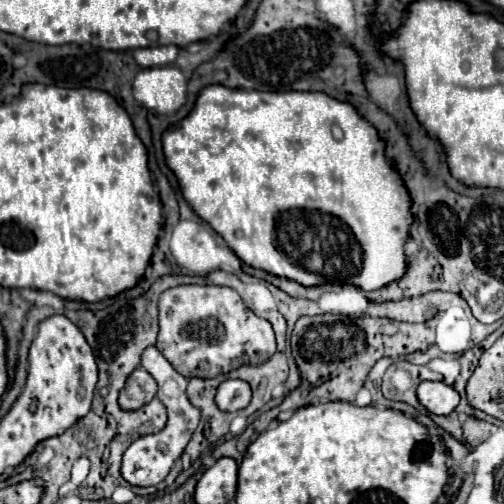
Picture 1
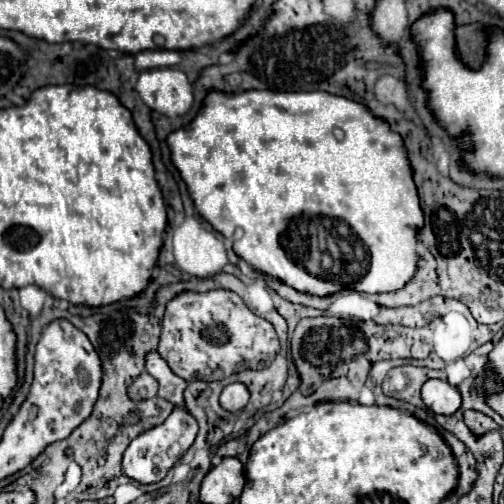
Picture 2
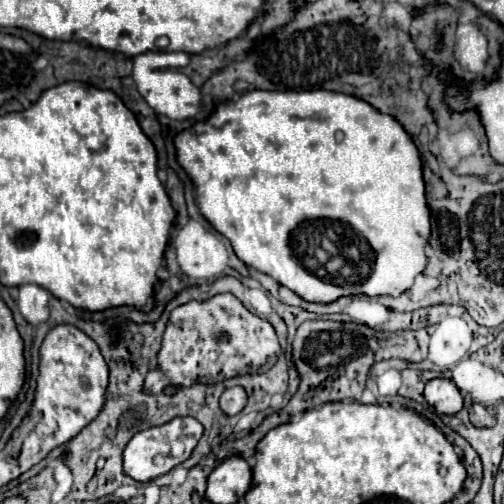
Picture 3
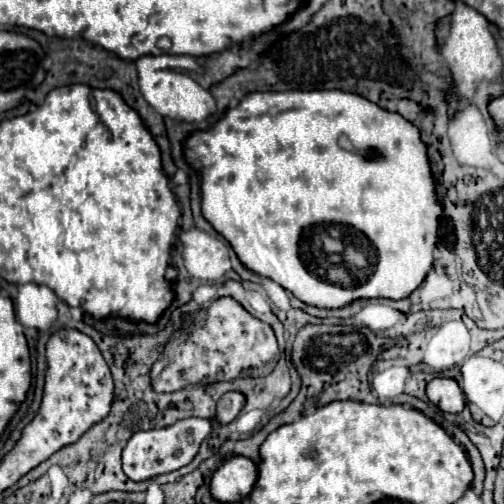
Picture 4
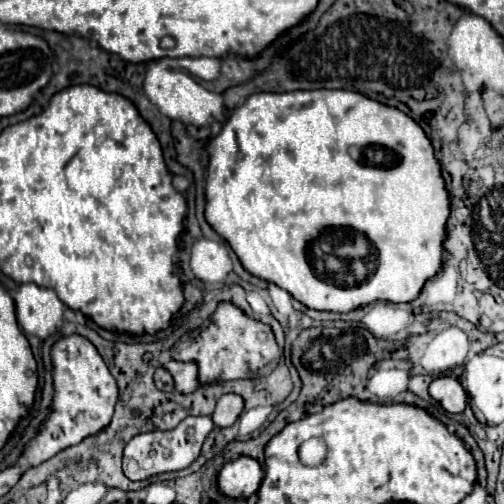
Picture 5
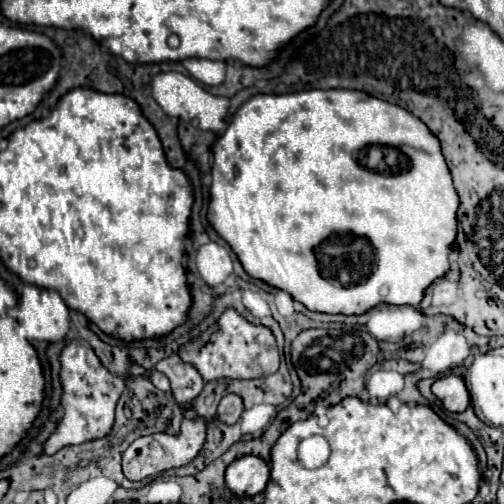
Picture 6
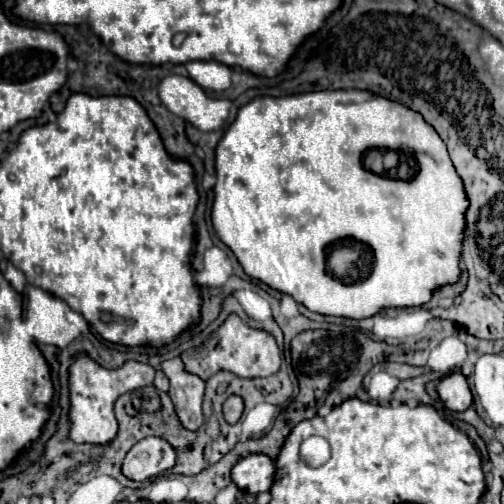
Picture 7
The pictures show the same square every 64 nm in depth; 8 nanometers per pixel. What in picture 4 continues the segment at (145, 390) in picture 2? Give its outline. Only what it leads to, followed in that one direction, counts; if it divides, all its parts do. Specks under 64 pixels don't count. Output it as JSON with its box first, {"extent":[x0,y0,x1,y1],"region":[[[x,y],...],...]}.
{"extent":[152,298,280,392],"region":[[[218,298],[212,302],[212,306],[208,310],[202,310],[198,314],[186,318],[184,328],[178,330],[166,344],[164,348],[164,358],[158,360],[152,366],[152,388],[156,392],[174,392],[180,390],[184,386],[190,384],[214,384],[214,382],[222,382],[222,380],[236,380],[236,378],[260,378],[260,376],[268,376],[274,366],[278,364],[280,358],[280,350],[276,344],[276,336],[272,332],[272,328],[268,324],[264,324],[262,320],[250,316],[234,298]]]}

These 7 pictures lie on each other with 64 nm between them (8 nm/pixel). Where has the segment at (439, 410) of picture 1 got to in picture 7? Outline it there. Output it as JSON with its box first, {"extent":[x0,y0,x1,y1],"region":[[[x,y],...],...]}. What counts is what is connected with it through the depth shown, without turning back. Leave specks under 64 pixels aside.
{"extent":[442,372,472,412],"region":[[[452,372],[448,374],[442,382],[442,402],[446,404],[448,410],[452,412],[464,412],[472,406],[472,392],[468,386],[468,380],[462,372]]]}

